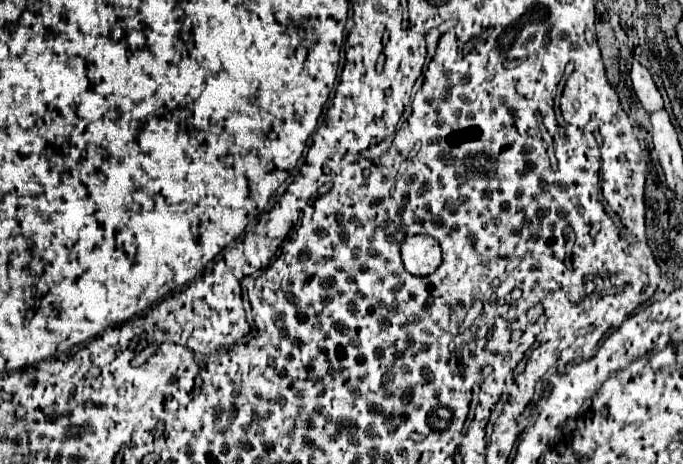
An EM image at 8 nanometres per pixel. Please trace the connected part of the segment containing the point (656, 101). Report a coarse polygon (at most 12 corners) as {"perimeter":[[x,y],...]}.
{"perimeter":[[638,61],[630,69],[632,87],[648,113],[662,107],[650,71]]}

